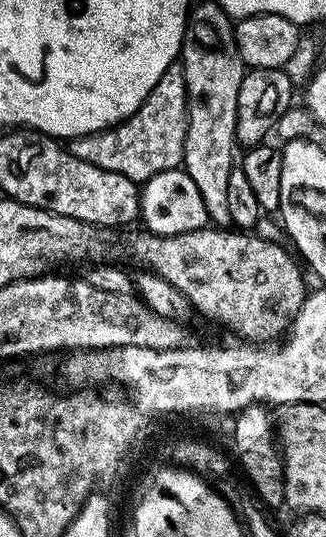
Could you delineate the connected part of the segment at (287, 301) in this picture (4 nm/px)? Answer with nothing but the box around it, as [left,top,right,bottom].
[129,225,307,345]

